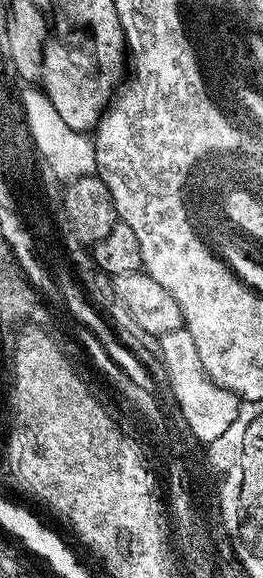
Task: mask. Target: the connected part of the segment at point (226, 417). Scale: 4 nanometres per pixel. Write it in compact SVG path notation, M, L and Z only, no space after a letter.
M183 326L164 334L157 341L158 348L162 351L162 364L166 367L166 380L170 383L170 392L190 427L190 432L202 443L209 446L232 426L240 407L239 397L233 392L216 386L206 377L206 372L200 362L200 354L196 354L196 342L192 342L192 334Z

